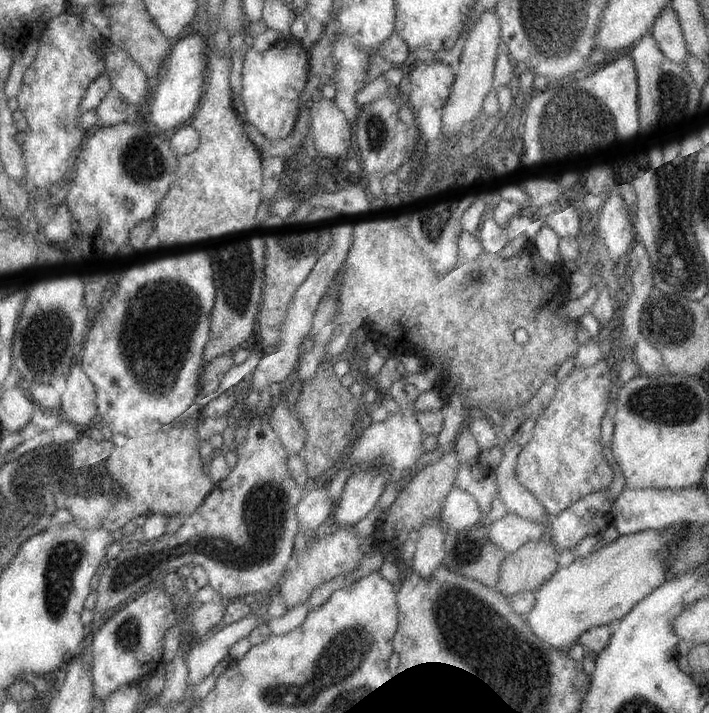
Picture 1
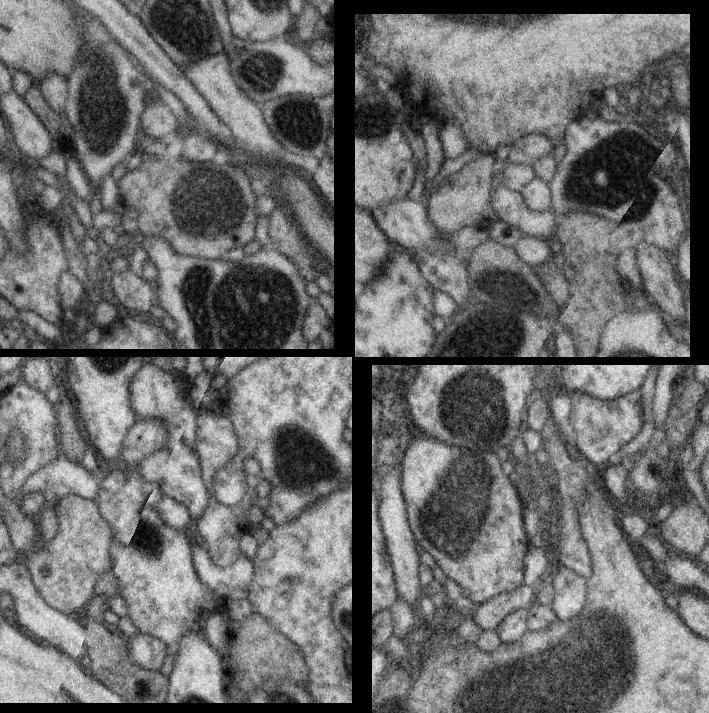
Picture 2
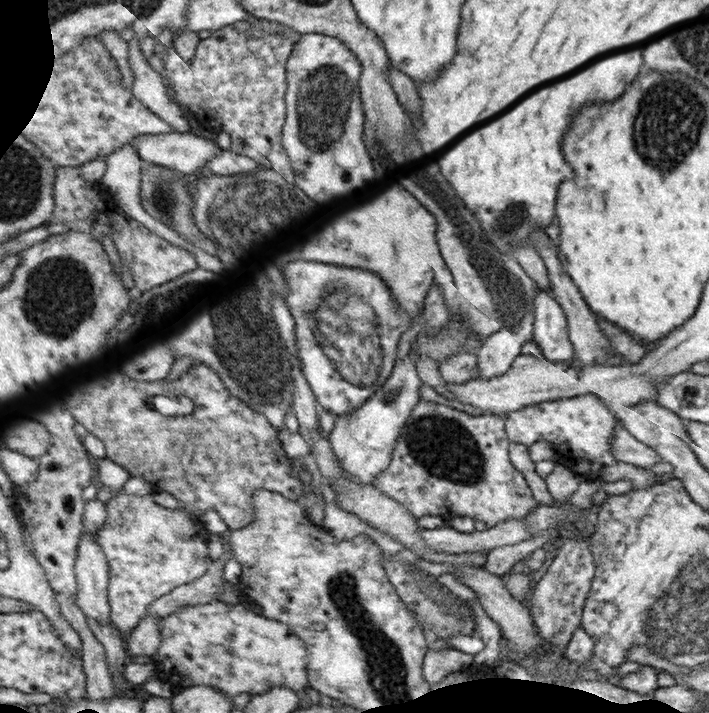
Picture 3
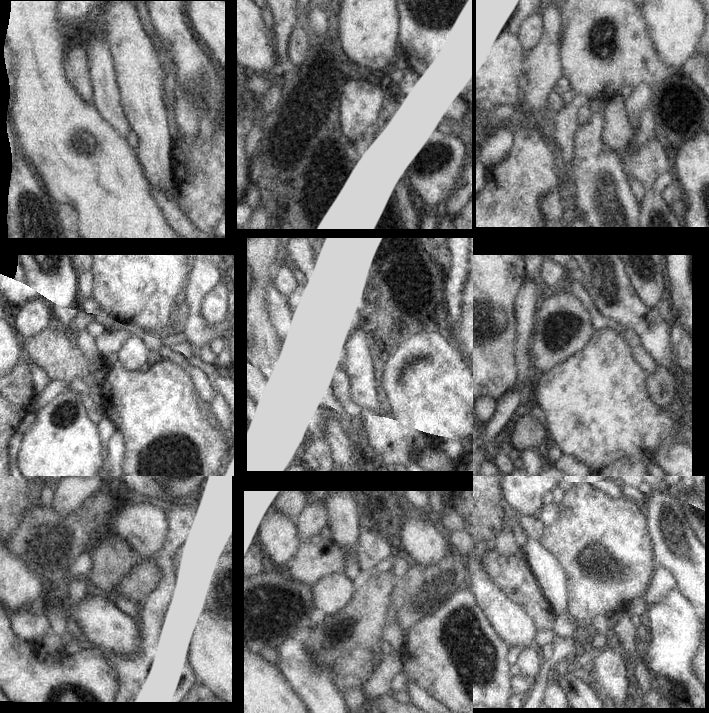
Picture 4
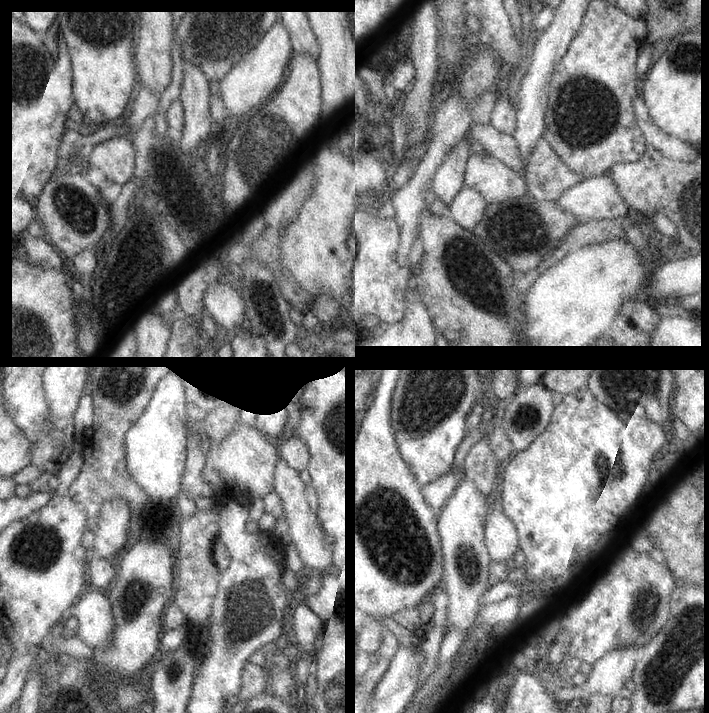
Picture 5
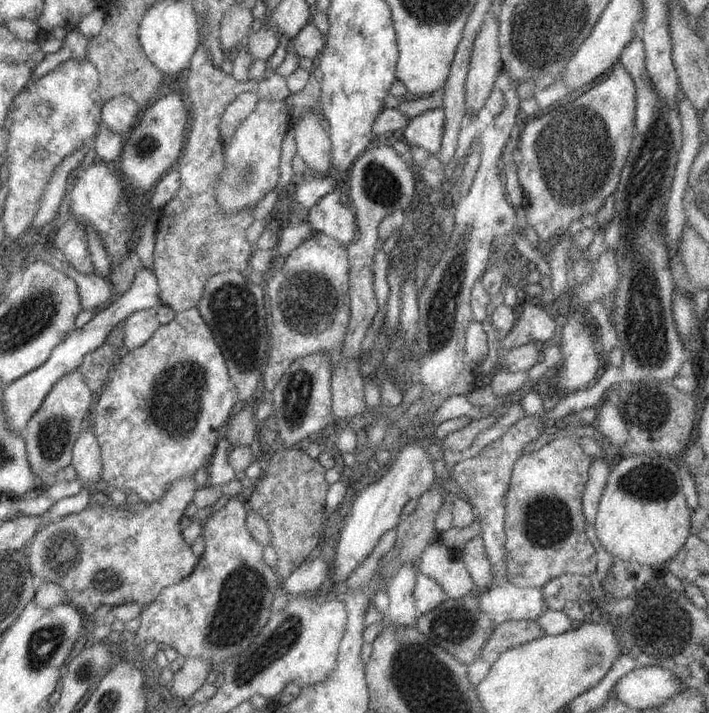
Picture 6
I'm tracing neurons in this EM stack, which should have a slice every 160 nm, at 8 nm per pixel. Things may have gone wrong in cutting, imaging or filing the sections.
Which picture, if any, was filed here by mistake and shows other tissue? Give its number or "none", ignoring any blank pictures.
3

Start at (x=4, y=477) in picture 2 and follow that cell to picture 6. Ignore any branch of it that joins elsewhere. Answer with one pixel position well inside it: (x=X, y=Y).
(x=252, y=160)

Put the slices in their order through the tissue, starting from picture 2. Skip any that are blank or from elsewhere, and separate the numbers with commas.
2, 1, 6, 5, 4

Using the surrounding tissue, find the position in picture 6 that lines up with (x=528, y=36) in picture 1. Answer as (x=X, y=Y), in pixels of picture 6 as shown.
(x=524, y=69)

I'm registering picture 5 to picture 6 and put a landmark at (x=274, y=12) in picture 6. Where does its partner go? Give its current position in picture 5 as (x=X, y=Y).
(x=260, y=428)

